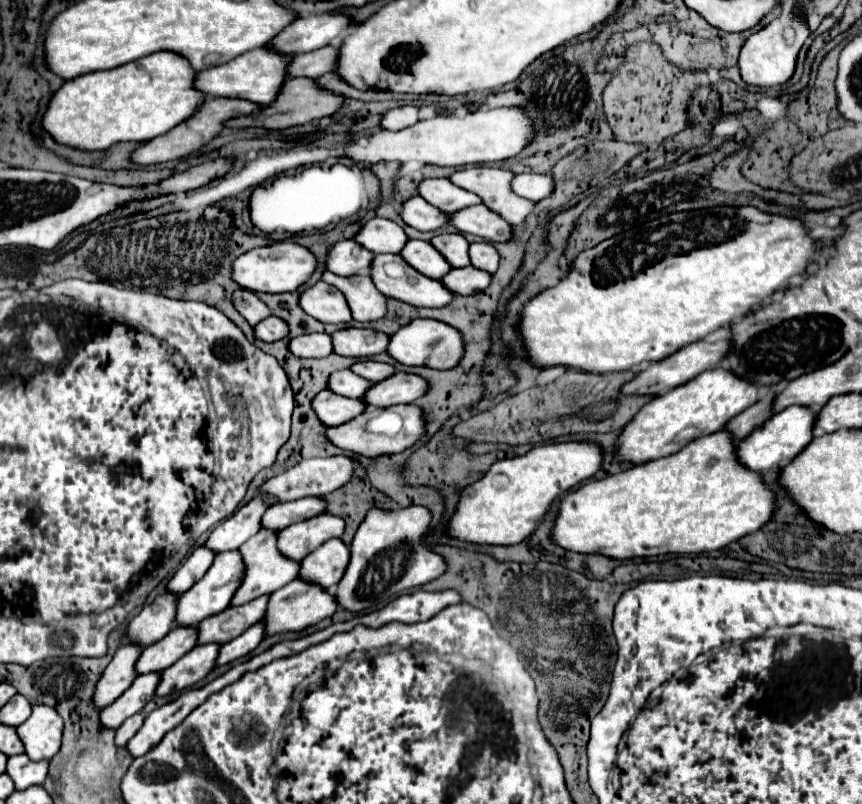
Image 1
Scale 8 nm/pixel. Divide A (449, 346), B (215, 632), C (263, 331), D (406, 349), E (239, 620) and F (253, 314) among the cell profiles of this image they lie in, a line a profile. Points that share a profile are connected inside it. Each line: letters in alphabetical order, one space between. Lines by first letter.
A D
B E
C
F

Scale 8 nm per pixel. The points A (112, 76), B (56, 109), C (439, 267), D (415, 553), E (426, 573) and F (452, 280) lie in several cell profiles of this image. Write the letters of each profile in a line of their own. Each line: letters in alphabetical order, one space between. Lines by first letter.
A B
C
D E
F

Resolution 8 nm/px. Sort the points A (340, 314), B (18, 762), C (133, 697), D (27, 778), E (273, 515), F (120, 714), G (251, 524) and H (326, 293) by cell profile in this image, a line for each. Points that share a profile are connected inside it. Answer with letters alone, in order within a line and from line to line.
A H
B D
C F
E
G

